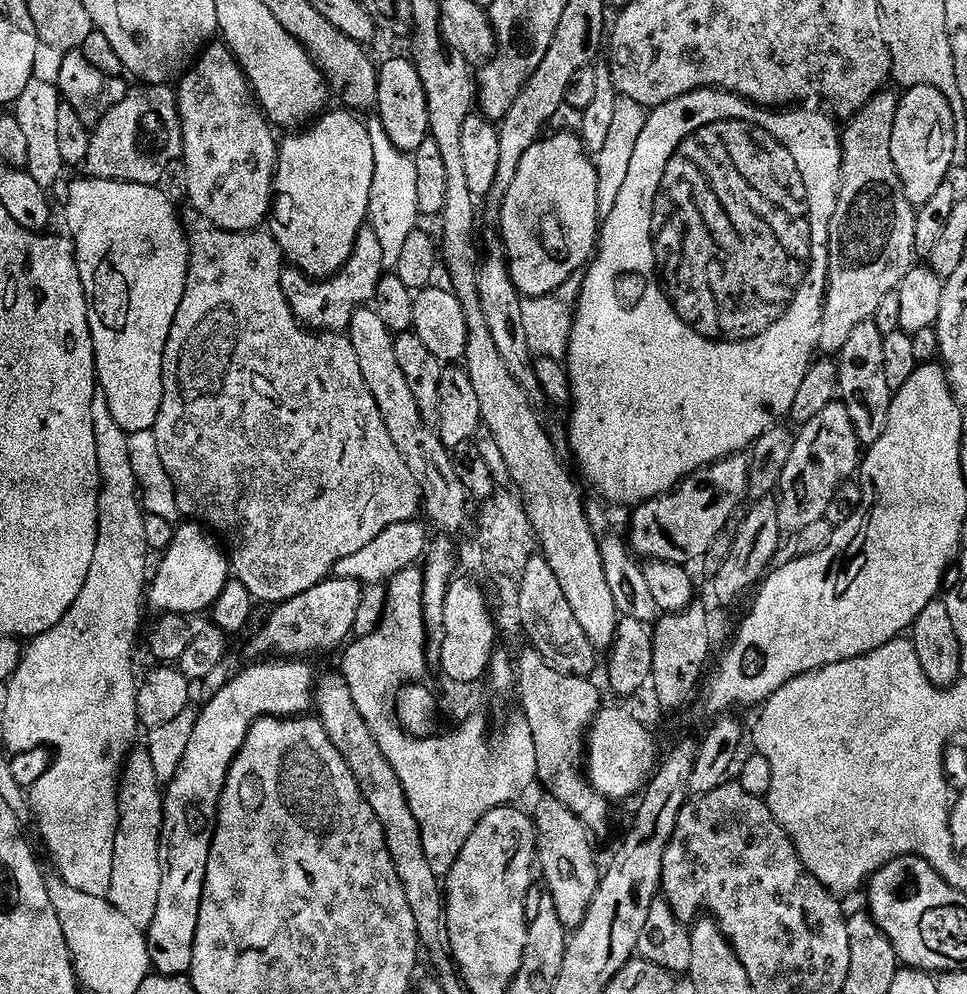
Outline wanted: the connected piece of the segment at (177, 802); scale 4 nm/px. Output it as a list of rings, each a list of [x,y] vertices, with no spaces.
[[[276,658],[273,664],[256,664],[236,676],[225,688],[220,688],[212,696],[212,701],[203,709],[199,709],[194,726],[194,734],[190,734],[190,742],[186,746],[186,754],[182,754],[182,763],[178,766],[178,774],[167,781],[164,792],[164,825],[160,831],[160,861],[162,862],[162,890],[158,890],[158,910],[154,910],[154,918],[147,925],[151,967],[162,976],[182,976],[191,969],[194,954],[194,934],[198,930],[198,910],[204,893],[206,866],[210,858],[212,833],[216,823],[216,811],[220,809],[220,795],[228,777],[230,766],[239,754],[252,723],[265,716],[277,718],[296,718],[314,704],[314,679],[312,668],[300,658]]]

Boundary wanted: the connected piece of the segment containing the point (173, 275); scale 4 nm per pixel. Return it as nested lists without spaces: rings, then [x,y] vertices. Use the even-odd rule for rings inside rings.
[[[83,178],[76,180],[68,188],[68,232],[76,254],[78,274],[82,278],[84,297],[88,303],[88,325],[96,351],[96,379],[99,391],[106,394],[106,402],[110,406],[110,414],[114,414],[114,422],[122,426],[129,434],[133,432],[150,432],[155,429],[156,419],[162,406],[162,390],[164,389],[164,351],[170,334],[170,326],[178,314],[178,306],[182,302],[182,294],[188,281],[188,240],[186,228],[182,223],[181,213],[176,213],[172,200],[163,192],[163,187],[151,184],[123,184],[117,180],[93,180]]]

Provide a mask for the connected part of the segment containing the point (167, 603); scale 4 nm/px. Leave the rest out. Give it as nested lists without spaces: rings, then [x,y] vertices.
[[[181,523],[173,531],[172,543],[168,545],[162,559],[164,561],[157,568],[155,565],[154,575],[146,592],[147,603],[152,603],[157,608],[157,613],[193,614],[192,612],[200,612],[203,608],[204,611],[211,609],[218,594],[222,594],[222,590],[228,585],[229,557],[225,549],[210,535],[209,529],[199,523]]]

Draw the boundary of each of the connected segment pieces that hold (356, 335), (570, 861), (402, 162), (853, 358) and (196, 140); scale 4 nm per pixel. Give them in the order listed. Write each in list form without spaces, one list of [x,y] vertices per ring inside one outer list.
[[[365,306],[357,310],[346,333],[354,346],[354,354],[358,354],[358,366],[362,366],[362,378],[366,378],[366,386],[370,394],[374,394],[374,402],[386,422],[386,430],[398,446],[398,454],[410,466],[410,474],[420,487],[422,508],[440,528],[448,532],[456,532],[464,524],[464,500],[466,493],[461,482],[458,482],[452,465],[453,453],[444,447],[439,435],[428,429],[424,416],[420,413],[421,401],[410,390],[410,382],[406,382],[406,374],[398,367],[398,358],[394,354],[396,345],[394,333],[386,330],[382,318],[378,318],[375,307]]]
[[[545,795],[543,799],[537,802],[534,811],[534,822],[540,827],[536,834],[538,864],[541,869],[544,867],[544,880],[548,883],[546,892],[554,898],[554,906],[558,906],[558,918],[562,918],[565,929],[572,930],[584,920],[602,872],[599,867],[596,869],[597,853],[588,856],[588,845],[593,842],[589,829],[553,796]]]
[[[378,118],[368,124],[368,133],[370,146],[374,146],[374,182],[370,190],[368,220],[374,234],[378,236],[378,242],[382,244],[385,265],[395,266],[402,254],[402,245],[412,232],[417,231],[416,220],[421,219],[418,206],[418,170],[415,159],[407,152],[400,152],[390,142],[390,134],[386,134]]]
[[[875,319],[854,326],[846,346],[838,354],[840,386],[838,396],[848,405],[856,438],[861,445],[870,446],[882,438],[890,414],[894,389],[886,382],[884,373],[884,335],[878,330]]]
[[[212,42],[201,51],[195,63],[179,77],[179,84],[180,125],[184,131],[182,165],[184,164],[184,176],[188,179],[191,207],[227,232],[257,231],[263,225],[260,223],[263,220],[265,223],[270,216],[278,159],[278,139],[276,140],[273,125],[254,103],[244,69],[227,44]]]

